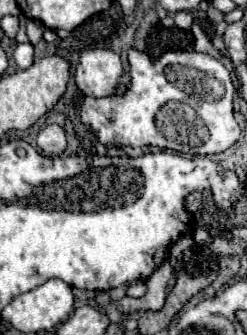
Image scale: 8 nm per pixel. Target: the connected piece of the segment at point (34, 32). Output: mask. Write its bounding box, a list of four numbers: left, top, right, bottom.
[26,19,44,45]

